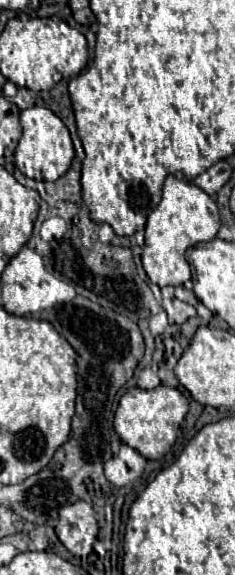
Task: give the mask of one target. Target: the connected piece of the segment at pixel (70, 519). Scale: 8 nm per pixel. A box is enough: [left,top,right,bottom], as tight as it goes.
[55,501,99,557]

